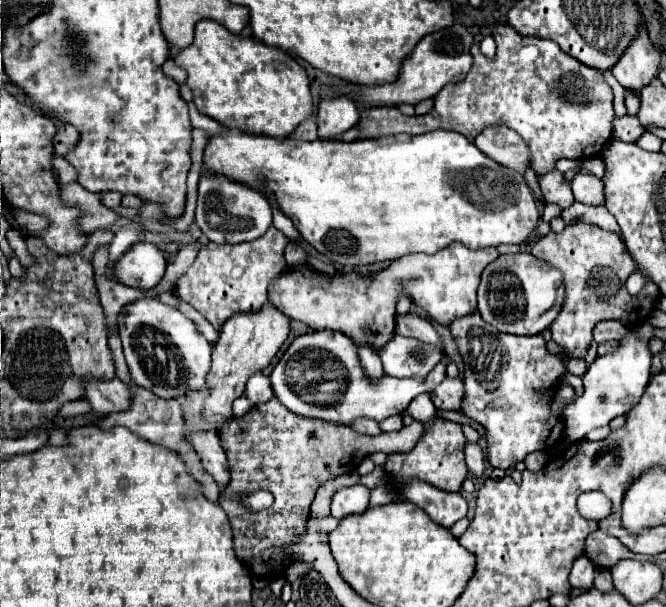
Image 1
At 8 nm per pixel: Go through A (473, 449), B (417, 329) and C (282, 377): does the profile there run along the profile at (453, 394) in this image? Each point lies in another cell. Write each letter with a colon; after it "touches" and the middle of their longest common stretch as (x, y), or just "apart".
A: apart
B: apart
C: touches (438, 385)

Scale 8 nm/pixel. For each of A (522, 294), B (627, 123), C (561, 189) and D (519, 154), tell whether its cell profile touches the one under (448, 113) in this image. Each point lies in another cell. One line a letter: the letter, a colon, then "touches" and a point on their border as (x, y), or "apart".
A: apart
B: touches (612, 126)
C: touches (547, 173)
D: touches (515, 132)

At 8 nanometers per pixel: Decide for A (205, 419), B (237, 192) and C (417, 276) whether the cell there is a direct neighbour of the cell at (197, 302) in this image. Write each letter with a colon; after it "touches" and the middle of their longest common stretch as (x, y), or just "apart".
A: touches (244, 313)
B: touches (242, 242)
C: touches (271, 281)

